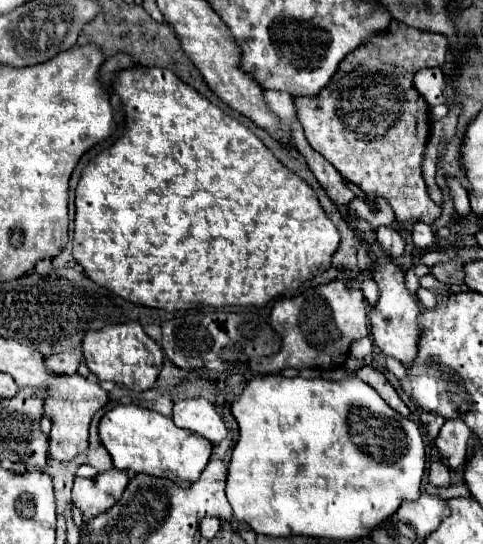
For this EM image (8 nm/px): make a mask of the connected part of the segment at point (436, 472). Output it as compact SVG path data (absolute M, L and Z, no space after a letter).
M432 461L428 469L428 480L436 487L448 487L451 483L450 471L441 461Z

